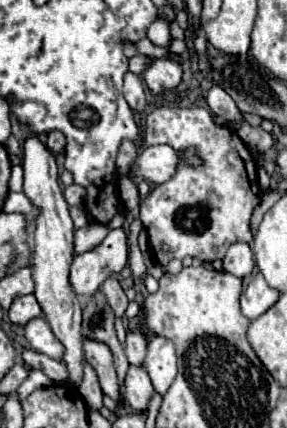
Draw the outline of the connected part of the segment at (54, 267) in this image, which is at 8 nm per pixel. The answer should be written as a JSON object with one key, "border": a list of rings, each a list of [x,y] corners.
{"border":[[[32,133],[24,143],[22,155],[24,167],[24,195],[34,205],[34,255],[32,255],[32,269],[34,269],[34,283],[36,283],[36,299],[44,311],[44,317],[52,329],[52,333],[64,345],[62,363],[68,369],[68,381],[80,387],[84,377],[84,353],[82,353],[82,305],[78,295],[70,285],[70,263],[74,257],[74,225],[68,213],[68,203],[62,197],[62,189],[58,185],[58,169],[56,159],[50,149],[40,141],[36,133]]]}

